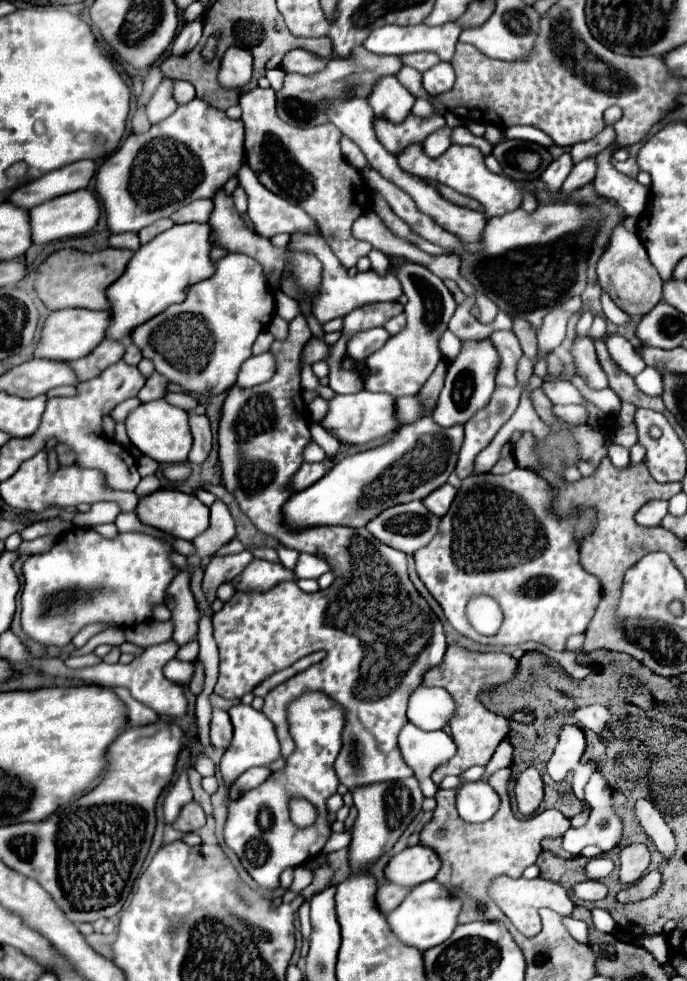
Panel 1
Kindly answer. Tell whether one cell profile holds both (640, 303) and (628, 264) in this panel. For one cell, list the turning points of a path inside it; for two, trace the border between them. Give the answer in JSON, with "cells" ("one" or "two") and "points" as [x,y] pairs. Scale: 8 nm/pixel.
{"cells":"one","points":[[641,283]]}

